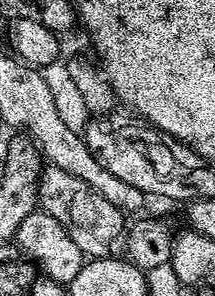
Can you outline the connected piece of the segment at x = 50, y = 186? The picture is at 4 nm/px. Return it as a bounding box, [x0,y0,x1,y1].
[38,165,126,258]

